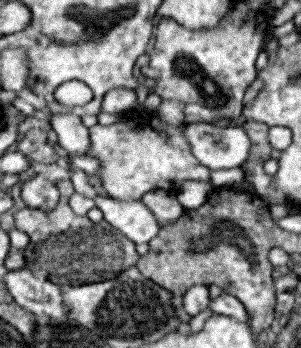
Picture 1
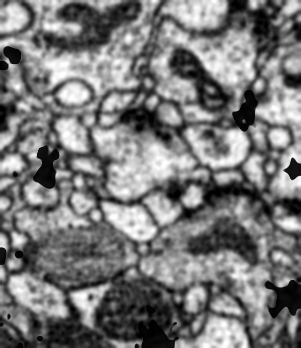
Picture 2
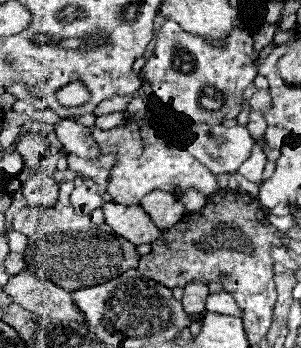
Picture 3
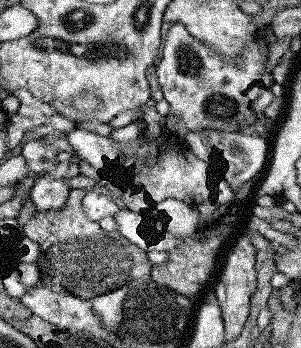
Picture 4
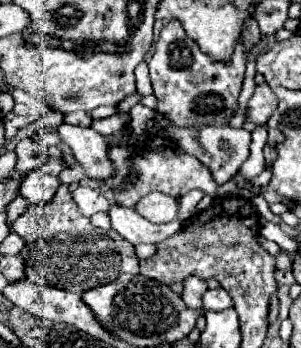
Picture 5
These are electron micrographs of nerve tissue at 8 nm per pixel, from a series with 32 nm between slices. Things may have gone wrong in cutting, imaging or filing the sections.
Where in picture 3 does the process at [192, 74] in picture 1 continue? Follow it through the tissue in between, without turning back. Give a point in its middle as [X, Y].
[205, 83]

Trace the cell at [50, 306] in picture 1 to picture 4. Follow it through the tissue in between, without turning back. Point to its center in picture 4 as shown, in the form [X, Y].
[64, 310]

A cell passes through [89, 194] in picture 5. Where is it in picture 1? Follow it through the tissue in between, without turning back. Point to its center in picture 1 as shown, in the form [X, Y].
[80, 205]

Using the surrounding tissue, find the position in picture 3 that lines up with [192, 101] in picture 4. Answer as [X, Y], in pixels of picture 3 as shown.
[184, 97]

